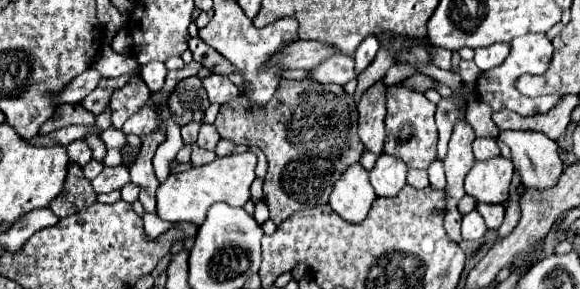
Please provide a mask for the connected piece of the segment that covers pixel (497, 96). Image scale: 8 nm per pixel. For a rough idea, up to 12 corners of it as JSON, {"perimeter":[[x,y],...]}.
{"perimeter":[[543,33],[515,37],[503,65],[477,79],[493,111],[545,113],[561,96],[531,99],[515,89],[547,71],[553,43]]}

